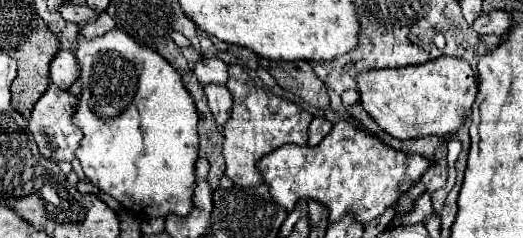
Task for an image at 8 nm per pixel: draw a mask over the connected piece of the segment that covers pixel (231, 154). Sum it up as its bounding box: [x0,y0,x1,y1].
[223,66,311,188]

